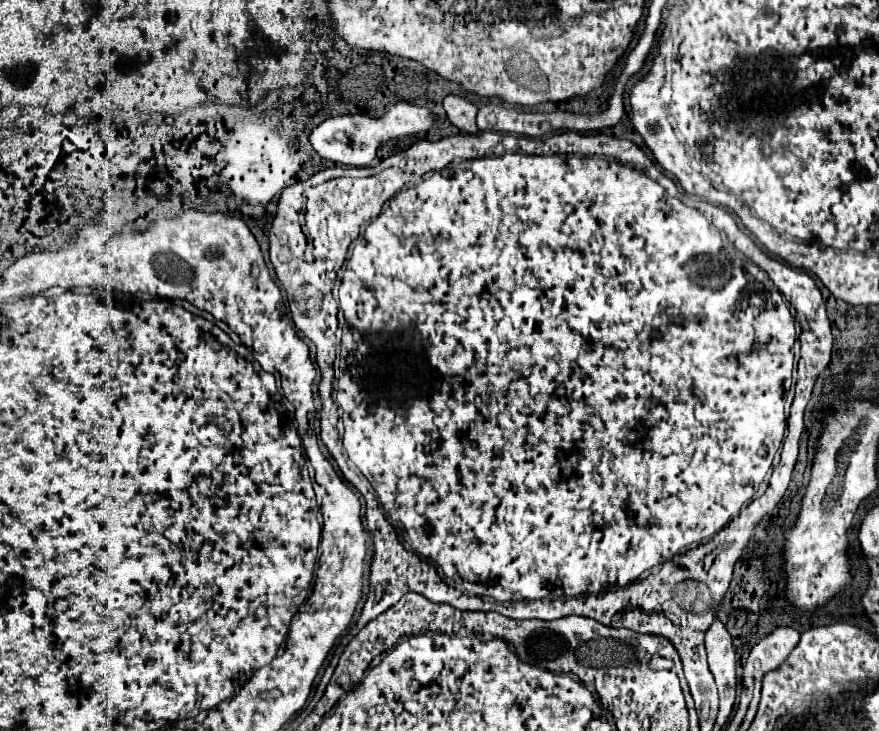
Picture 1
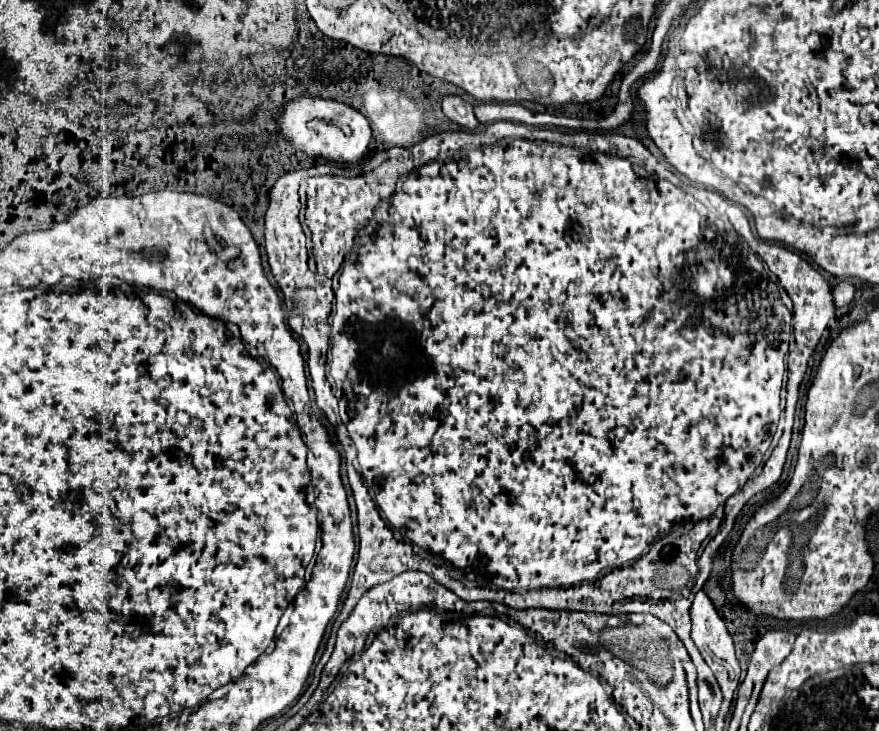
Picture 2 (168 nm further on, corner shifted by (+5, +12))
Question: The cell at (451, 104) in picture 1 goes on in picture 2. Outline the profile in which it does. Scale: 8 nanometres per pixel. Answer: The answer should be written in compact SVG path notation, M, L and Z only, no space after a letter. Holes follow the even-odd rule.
M447 95L443 99L443 113L449 121L465 127L465 129L477 129L479 121L473 113L473 105L467 103L465 99L457 97L457 95Z

